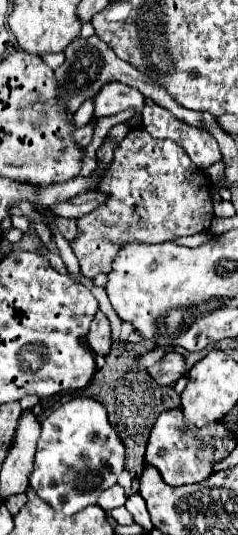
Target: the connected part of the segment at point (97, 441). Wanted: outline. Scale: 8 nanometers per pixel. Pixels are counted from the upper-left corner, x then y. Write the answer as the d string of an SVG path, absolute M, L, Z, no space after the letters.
M76 395L52 411L42 423L30 487L34 487L38 497L52 509L74 515L88 505L96 505L100 493L116 485L118 475L124 471L124 455L124 443L118 431L110 427L106 405Z

